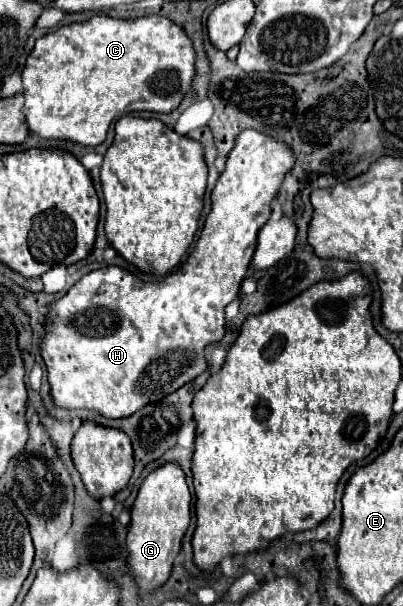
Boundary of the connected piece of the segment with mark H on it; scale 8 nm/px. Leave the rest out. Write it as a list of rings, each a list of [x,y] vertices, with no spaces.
[[[254,128],[250,130],[244,130],[238,134],[236,138],[236,144],[232,148],[232,152],[228,154],[228,162],[226,162],[226,170],[220,174],[214,190],[212,190],[212,212],[208,214],[206,222],[204,222],[204,228],[200,232],[200,238],[194,246],[194,250],[188,254],[186,262],[180,264],[172,274],[160,278],[156,284],[148,284],[140,278],[136,278],[130,270],[122,268],[122,266],[104,266],[104,268],[98,268],[86,276],[82,276],[60,300],[52,302],[50,308],[48,308],[48,314],[46,314],[46,336],[42,340],[42,358],[46,362],[46,370],[48,370],[48,382],[52,386],[52,398],[56,402],[56,406],[60,408],[68,408],[68,410],[74,410],[74,408],[82,408],[82,410],[96,410],[100,412],[102,416],[106,418],[126,418],[130,414],[134,414],[138,408],[142,408],[144,404],[150,404],[150,402],[156,402],[172,392],[176,392],[178,388],[182,388],[184,384],[192,382],[196,376],[200,376],[204,370],[206,370],[206,358],[204,358],[204,348],[208,344],[214,344],[214,342],[220,342],[226,328],[226,318],[224,318],[224,308],[226,304],[230,304],[238,294],[240,294],[240,284],[244,280],[244,276],[248,274],[248,268],[250,268],[250,262],[252,262],[252,256],[256,252],[256,234],[260,232],[260,228],[270,220],[270,214],[272,214],[272,200],[274,196],[278,194],[282,182],[284,182],[284,176],[286,172],[290,172],[290,168],[296,164],[296,154],[292,152],[292,148],[288,148],[288,144],[284,144],[282,140],[272,140],[270,136],[264,136],[262,132],[256,132]]]

